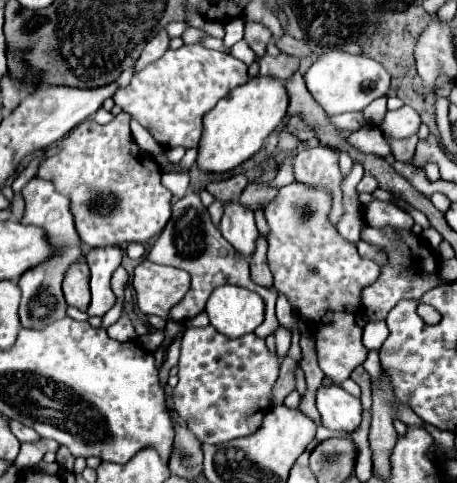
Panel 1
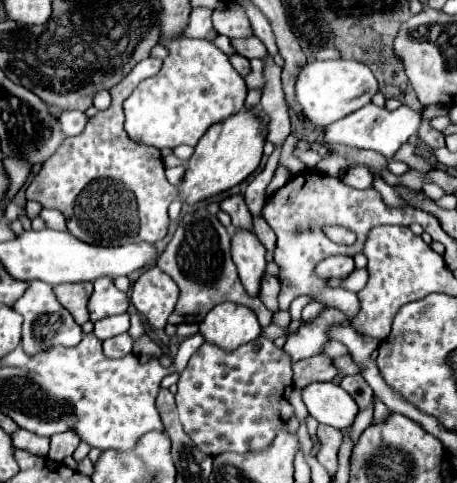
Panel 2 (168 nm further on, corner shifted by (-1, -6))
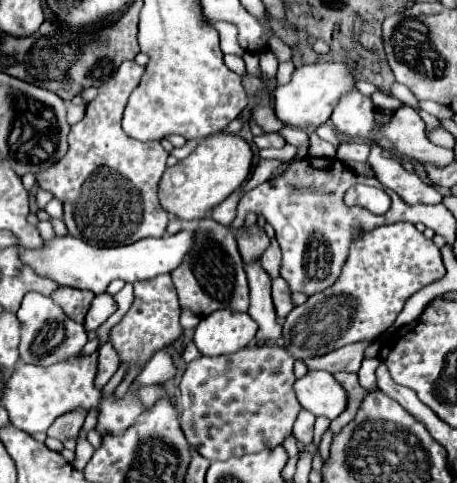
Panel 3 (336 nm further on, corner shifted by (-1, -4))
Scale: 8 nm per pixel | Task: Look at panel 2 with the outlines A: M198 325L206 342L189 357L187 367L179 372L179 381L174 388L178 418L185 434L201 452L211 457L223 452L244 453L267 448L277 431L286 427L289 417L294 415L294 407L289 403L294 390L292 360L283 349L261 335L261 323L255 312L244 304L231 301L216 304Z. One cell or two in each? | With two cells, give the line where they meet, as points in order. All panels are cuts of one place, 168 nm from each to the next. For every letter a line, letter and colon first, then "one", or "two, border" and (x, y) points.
A: two, border (261, 336), (259, 335), (233, 350), (226, 350), (210, 341), (206, 341)

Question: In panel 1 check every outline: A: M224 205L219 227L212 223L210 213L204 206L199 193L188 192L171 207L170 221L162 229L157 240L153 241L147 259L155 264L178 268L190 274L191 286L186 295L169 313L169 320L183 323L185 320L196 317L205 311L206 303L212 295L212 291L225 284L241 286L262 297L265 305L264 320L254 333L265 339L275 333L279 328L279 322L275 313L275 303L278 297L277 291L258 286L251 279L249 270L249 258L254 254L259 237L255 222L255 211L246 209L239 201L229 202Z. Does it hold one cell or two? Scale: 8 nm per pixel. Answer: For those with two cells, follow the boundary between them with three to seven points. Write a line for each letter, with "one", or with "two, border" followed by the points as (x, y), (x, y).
A: two, border (219, 227), (221, 235), (240, 254), (248, 259)

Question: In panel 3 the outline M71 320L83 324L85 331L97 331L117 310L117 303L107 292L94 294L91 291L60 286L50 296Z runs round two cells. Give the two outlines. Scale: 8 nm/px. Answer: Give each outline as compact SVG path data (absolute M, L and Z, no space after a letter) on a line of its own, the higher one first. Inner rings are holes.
M60 286L50 297L71 320L83 324L95 296L91 291Z
M107 292L96 295L95 299L91 302L87 315L85 315L83 323L85 331L87 333L94 330L97 331L116 312L117 307L115 299Z

